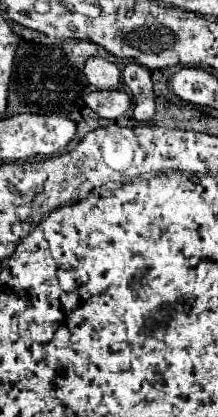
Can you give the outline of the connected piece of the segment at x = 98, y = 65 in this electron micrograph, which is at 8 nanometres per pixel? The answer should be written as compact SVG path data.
M89 57L85 61L83 73L95 90L116 89L119 85L119 77L121 77L121 71L117 69L115 63L97 59L97 57Z

